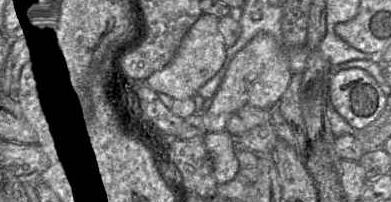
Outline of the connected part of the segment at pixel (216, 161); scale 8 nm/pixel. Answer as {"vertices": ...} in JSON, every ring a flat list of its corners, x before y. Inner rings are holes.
{"vertices":[[227,130,207,133,204,136,218,185,233,180,239,172,240,165,234,153,234,141,235,137]]}

